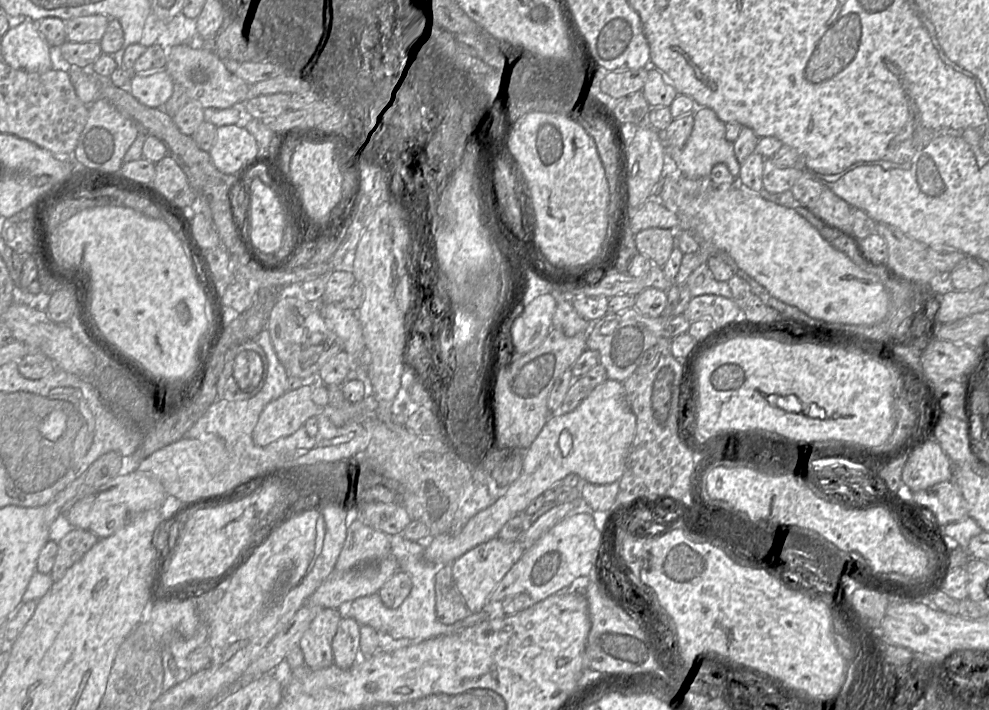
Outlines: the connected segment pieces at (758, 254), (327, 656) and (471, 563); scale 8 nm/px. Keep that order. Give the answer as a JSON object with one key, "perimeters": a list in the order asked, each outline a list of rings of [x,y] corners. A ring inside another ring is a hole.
{"perimeters":[[[[682,175],[676,184],[676,205],[677,215],[680,220],[680,229],[692,233],[700,242],[712,244],[712,247],[719,251],[728,253],[737,263],[737,265],[745,271],[749,276],[755,279],[758,283],[764,286],[768,292],[781,301],[796,306],[809,316],[823,320],[826,322],[850,324],[850,325],[874,325],[882,322],[889,312],[889,298],[887,290],[880,280],[871,273],[864,271],[857,264],[855,264],[844,253],[836,250],[828,241],[826,241],[818,232],[818,230],[811,225],[804,217],[799,215],[795,209],[786,208],[777,205],[771,201],[762,198],[759,192],[751,189],[745,189],[738,184],[731,188],[720,188],[711,181],[710,176],[701,179],[690,179]]],[[[323,608],[304,632],[299,646],[308,668],[318,670],[334,664],[332,640],[340,620],[336,608]]],[[[496,536],[473,547],[452,562],[455,585],[471,613],[477,613],[484,607],[491,592],[523,553],[520,540],[504,541]]]]}

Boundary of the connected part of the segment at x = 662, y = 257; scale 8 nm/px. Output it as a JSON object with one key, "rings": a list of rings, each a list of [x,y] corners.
{"rings":[[[648,228],[635,235],[638,252],[663,268],[676,246],[676,232],[663,228]]]}

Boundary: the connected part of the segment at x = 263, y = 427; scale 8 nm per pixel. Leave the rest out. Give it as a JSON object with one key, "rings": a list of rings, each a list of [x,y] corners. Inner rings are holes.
{"rings":[[[307,381],[296,390],[287,391],[263,409],[253,430],[256,445],[266,446],[296,432],[305,422],[319,413],[312,400],[314,381]]]}

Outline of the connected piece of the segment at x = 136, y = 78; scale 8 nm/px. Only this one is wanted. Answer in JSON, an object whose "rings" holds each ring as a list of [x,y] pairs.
{"rings":[[[166,70],[150,74],[133,74],[129,92],[141,104],[158,108],[163,106],[173,93],[174,82]]]}

